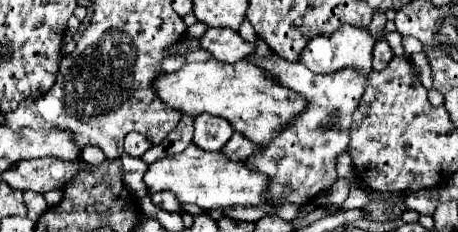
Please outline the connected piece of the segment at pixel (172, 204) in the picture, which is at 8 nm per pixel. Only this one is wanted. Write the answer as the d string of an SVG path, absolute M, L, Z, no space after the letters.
M160 191L152 195L152 203L156 207L160 207L162 211L170 211L170 213L182 213L182 203L176 199L176 195L172 191Z

